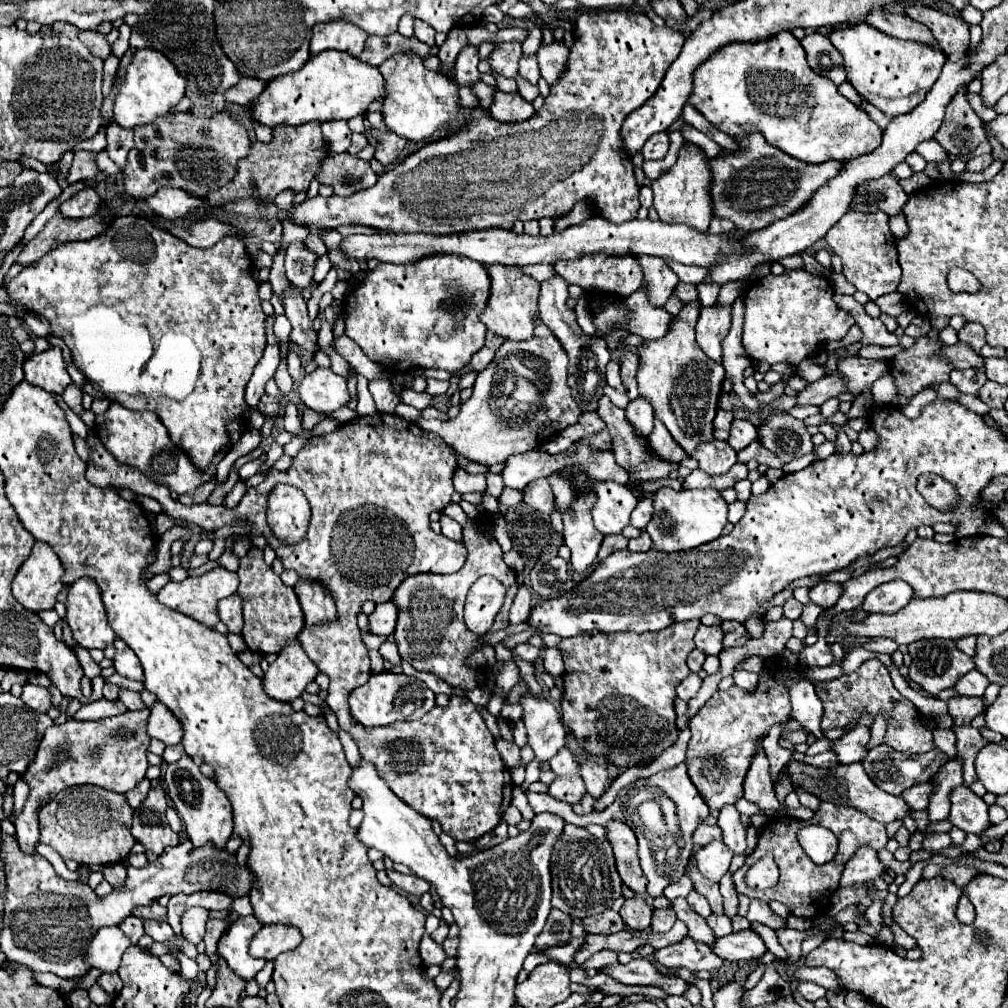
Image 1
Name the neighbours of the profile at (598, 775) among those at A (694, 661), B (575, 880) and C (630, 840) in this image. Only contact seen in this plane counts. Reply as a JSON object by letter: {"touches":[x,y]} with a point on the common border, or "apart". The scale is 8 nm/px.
{"A":"apart","B":"apart","C":"apart"}

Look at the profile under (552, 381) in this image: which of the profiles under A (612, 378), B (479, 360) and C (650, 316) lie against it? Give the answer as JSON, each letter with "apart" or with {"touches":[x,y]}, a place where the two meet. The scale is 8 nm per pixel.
{"A":"apart","B":{"touches":[488,363]},"C":"apart"}

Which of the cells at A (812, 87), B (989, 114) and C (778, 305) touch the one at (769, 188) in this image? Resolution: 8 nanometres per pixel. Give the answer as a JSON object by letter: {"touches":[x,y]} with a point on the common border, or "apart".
{"A":{"touches":[785,152]},"B":"apart","C":"apart"}

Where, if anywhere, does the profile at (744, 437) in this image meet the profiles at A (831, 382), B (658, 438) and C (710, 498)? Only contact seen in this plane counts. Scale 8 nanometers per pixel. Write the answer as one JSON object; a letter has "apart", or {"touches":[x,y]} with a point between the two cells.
{"A":"apart","B":"apart","C":"apart"}

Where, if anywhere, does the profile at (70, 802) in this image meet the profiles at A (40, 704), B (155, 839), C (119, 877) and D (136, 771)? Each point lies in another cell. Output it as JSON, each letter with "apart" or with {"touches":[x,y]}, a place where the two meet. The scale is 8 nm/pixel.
{"A":"apart","B":{"touches":[131,826]},"C":{"touches":[112,863]},"D":{"touches":[64,789]}}

